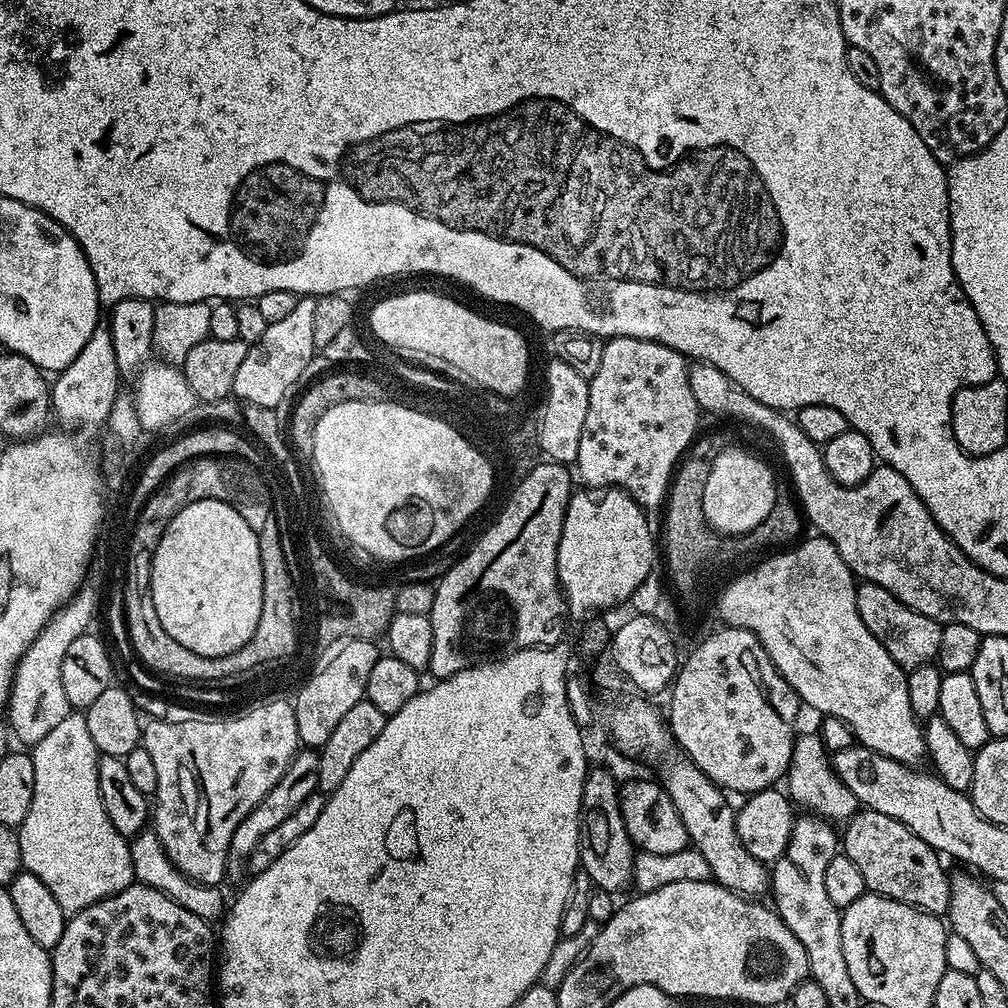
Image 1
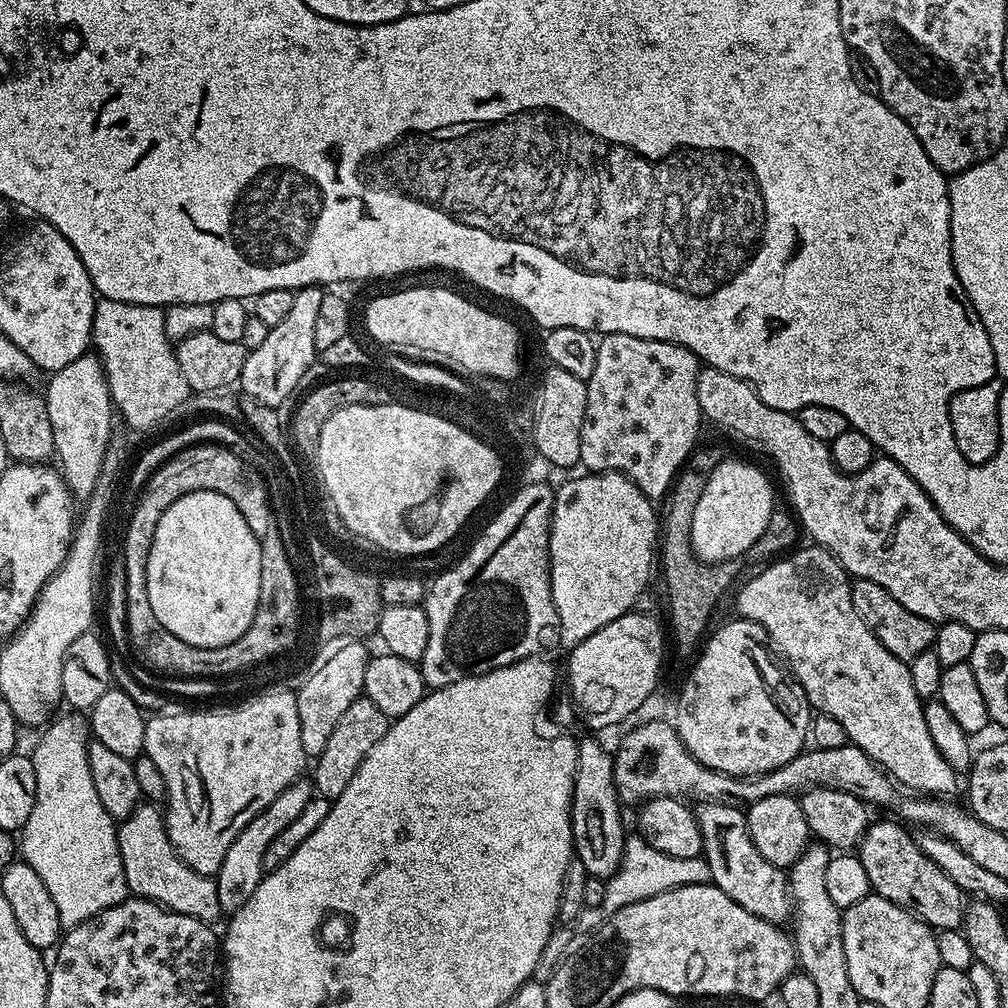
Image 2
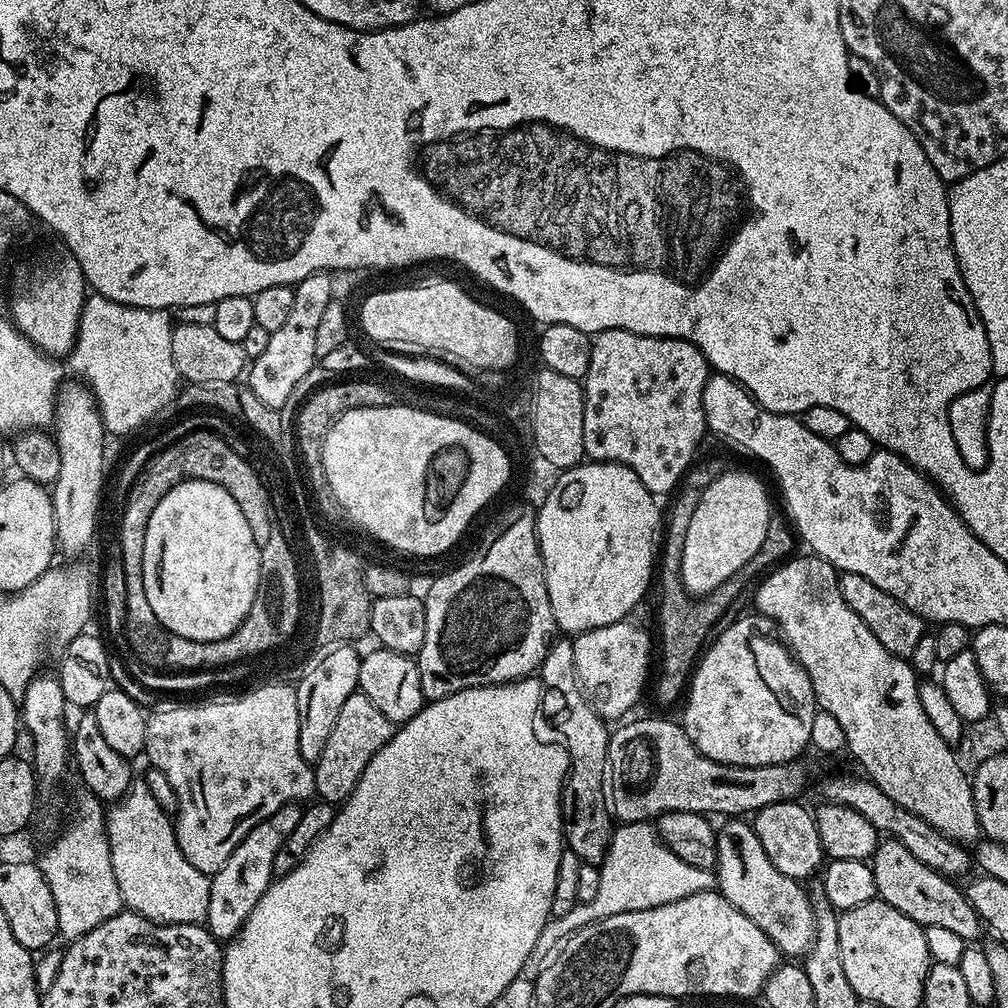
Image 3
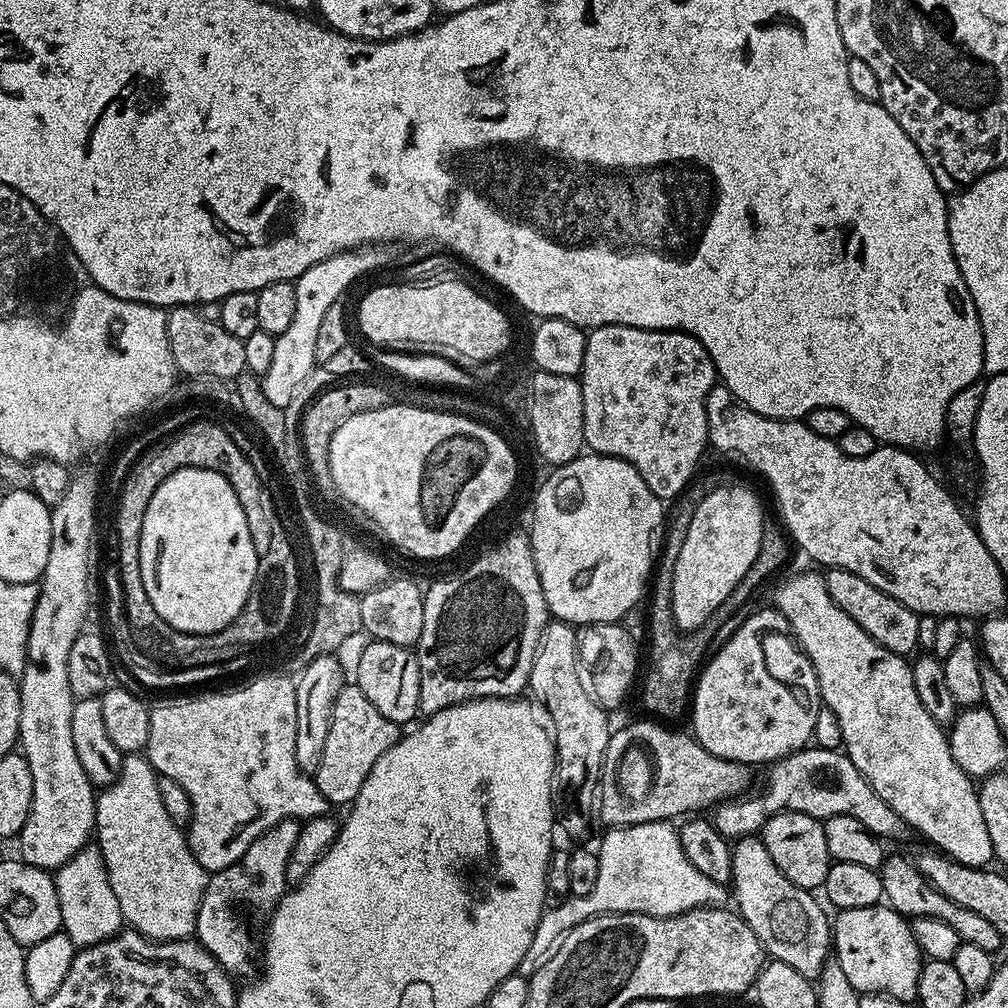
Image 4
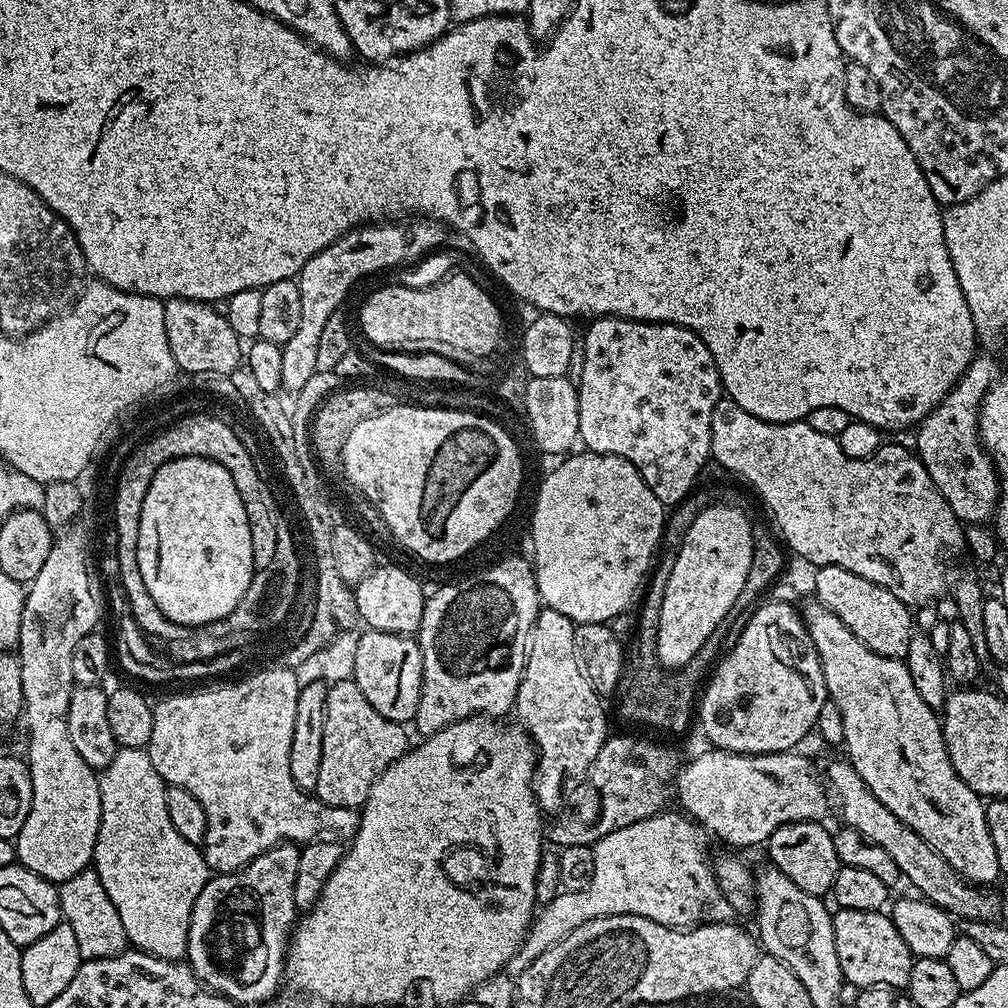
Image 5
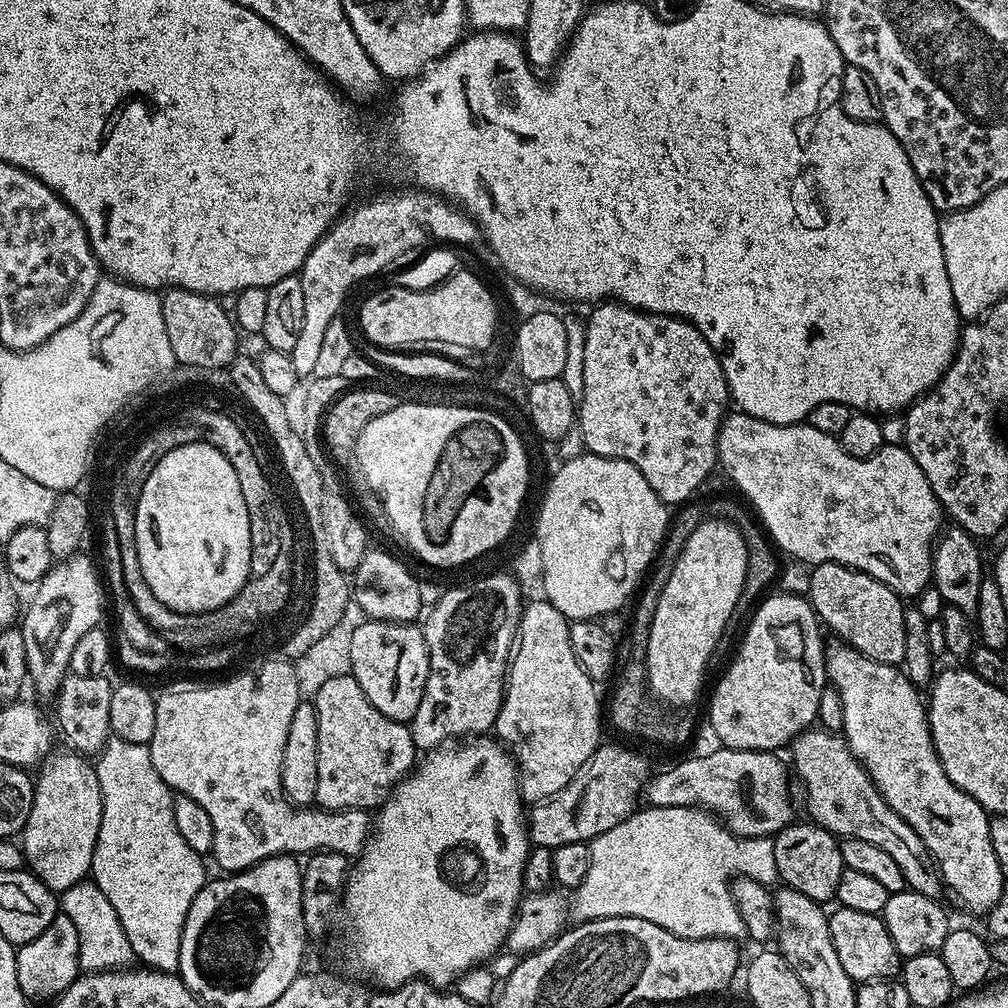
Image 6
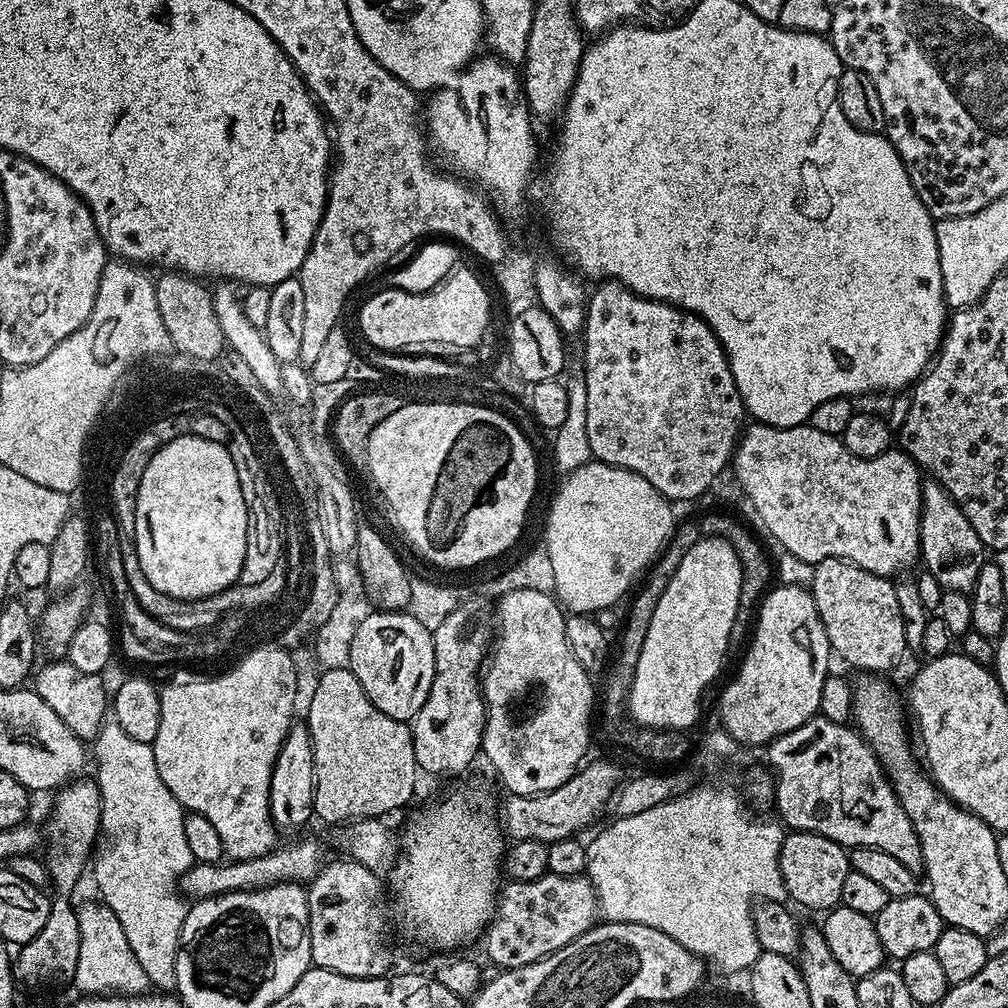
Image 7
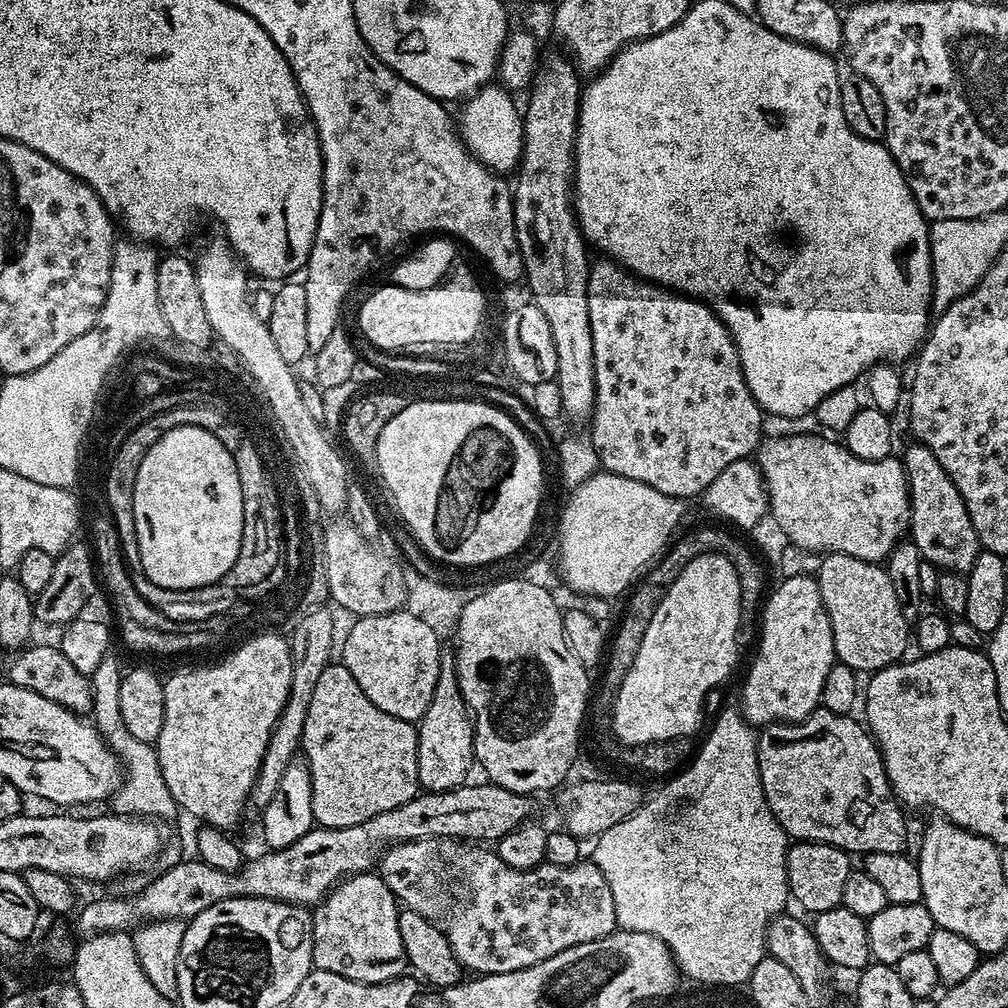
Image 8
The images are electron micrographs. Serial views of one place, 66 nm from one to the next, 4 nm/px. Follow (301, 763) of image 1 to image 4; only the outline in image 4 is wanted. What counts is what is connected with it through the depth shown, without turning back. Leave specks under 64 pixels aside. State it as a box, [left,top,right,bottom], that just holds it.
[194,820,301,978]

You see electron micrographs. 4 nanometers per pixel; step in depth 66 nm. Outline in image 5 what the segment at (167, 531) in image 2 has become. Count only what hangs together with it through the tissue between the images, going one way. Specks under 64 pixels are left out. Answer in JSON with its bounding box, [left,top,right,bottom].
[138,456,254,628]

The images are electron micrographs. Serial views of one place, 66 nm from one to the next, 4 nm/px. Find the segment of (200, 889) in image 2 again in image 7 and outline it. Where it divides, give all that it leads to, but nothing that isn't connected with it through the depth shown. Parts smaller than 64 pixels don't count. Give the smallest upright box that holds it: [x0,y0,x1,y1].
[90,718,194,994]

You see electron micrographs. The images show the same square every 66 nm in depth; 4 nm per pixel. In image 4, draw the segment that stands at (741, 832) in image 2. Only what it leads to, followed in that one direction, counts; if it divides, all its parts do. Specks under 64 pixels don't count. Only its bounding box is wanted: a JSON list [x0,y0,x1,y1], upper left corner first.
[730,835,832,981]

